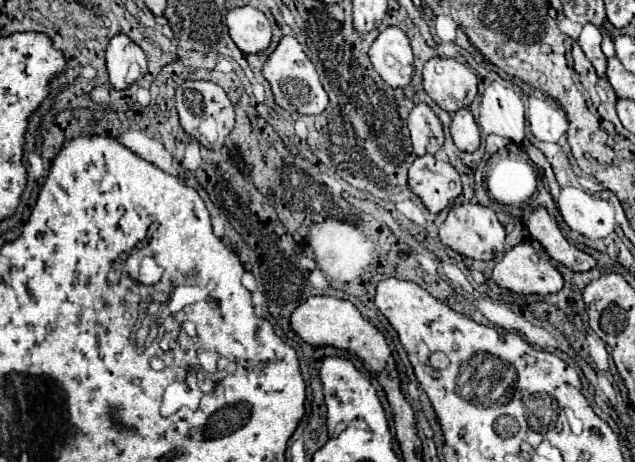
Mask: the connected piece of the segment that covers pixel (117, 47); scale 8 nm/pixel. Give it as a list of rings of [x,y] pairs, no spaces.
[[[117,34],[107,48],[107,70],[113,88],[125,90],[147,74],[147,58],[135,42],[125,34]]]

